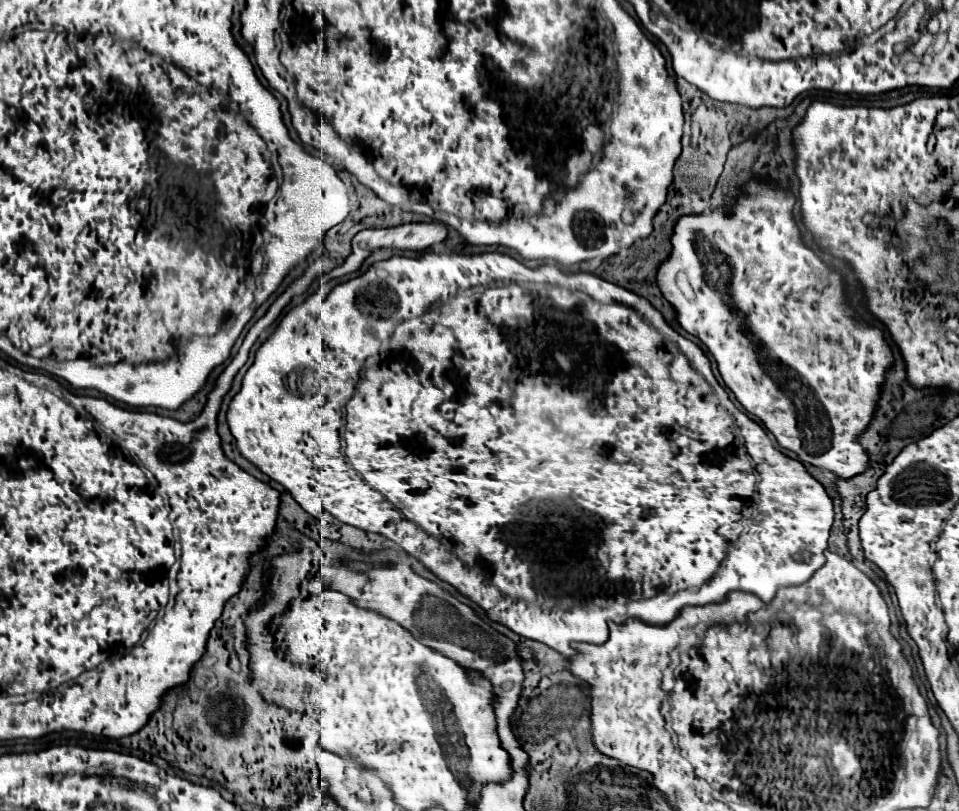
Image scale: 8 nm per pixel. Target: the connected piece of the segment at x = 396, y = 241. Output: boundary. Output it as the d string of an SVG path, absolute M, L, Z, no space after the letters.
M420 222L420 224L402 224L396 228L368 228L354 236L352 254L344 260L342 266L326 274L328 280L350 274L360 268L364 258L368 258L378 248L396 248L396 250L424 250L434 242L446 238L444 224Z

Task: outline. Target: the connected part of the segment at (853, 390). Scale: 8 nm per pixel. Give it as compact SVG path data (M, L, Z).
M750 180L744 186L744 198L738 200L738 204L732 208L732 216L726 216L720 208L712 210L710 214L700 214L700 216L684 216L676 226L672 234L672 256L662 262L658 270L658 286L664 294L664 298L676 308L678 312L678 322L680 326L702 340L712 356L716 358L720 366L720 374L726 382L726 386L734 392L736 400L754 416L758 416L764 426L776 436L778 444L786 450L792 450L798 454L802 462L810 462L816 468L828 470L840 478L850 478L854 474L860 474L866 470L868 464L868 454L860 444L854 442L854 438L866 428L866 424L872 418L872 412L876 408L876 398L878 398L878 388L884 380L884 370L890 366L892 352L888 344L882 338L882 332L876 327L866 324L866 322L847 303L845 296L846 283L840 274L830 274L828 268L820 262L820 258L802 244L800 230L792 218L792 206L794 206L794 196L788 192L780 192L780 188L774 188L772 184L762 184L758 180Z

